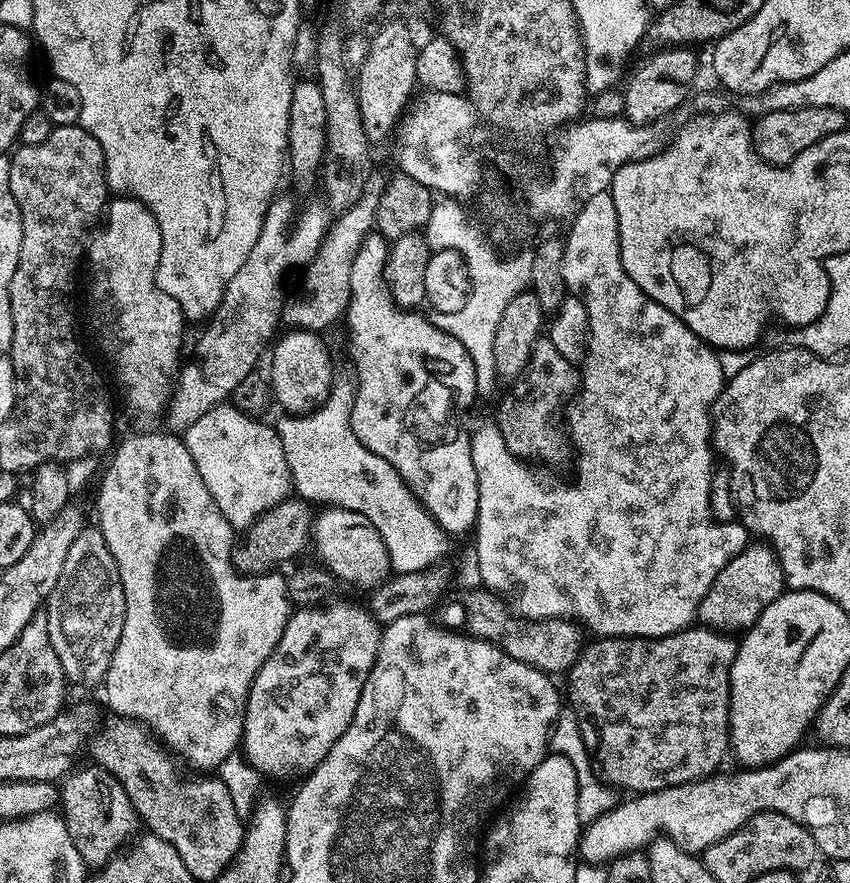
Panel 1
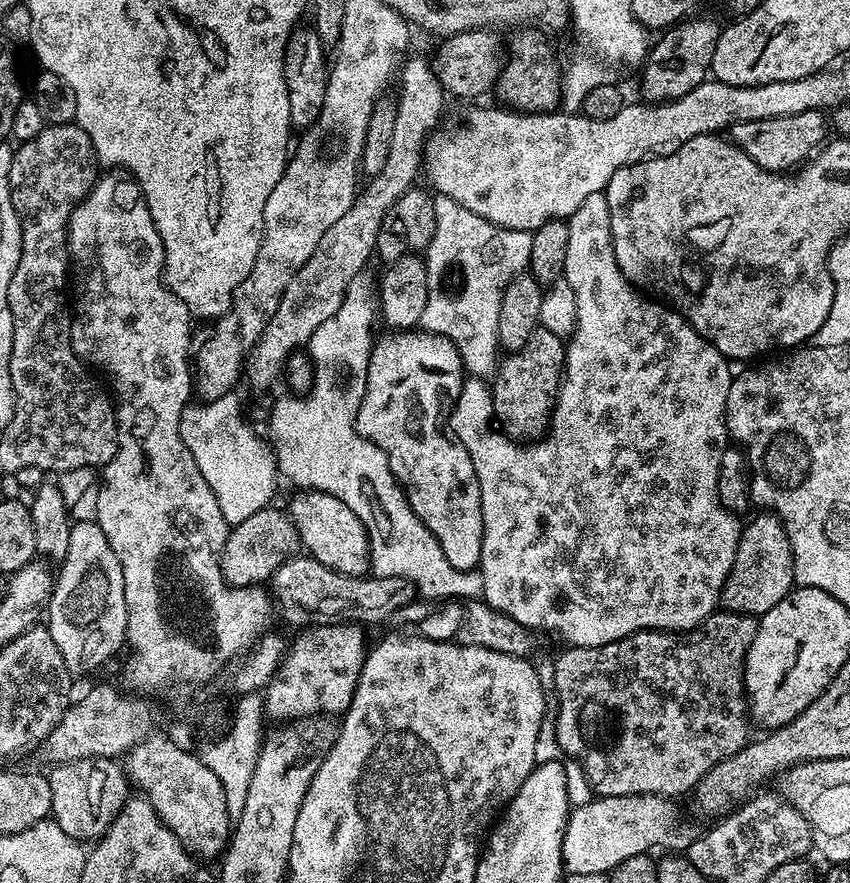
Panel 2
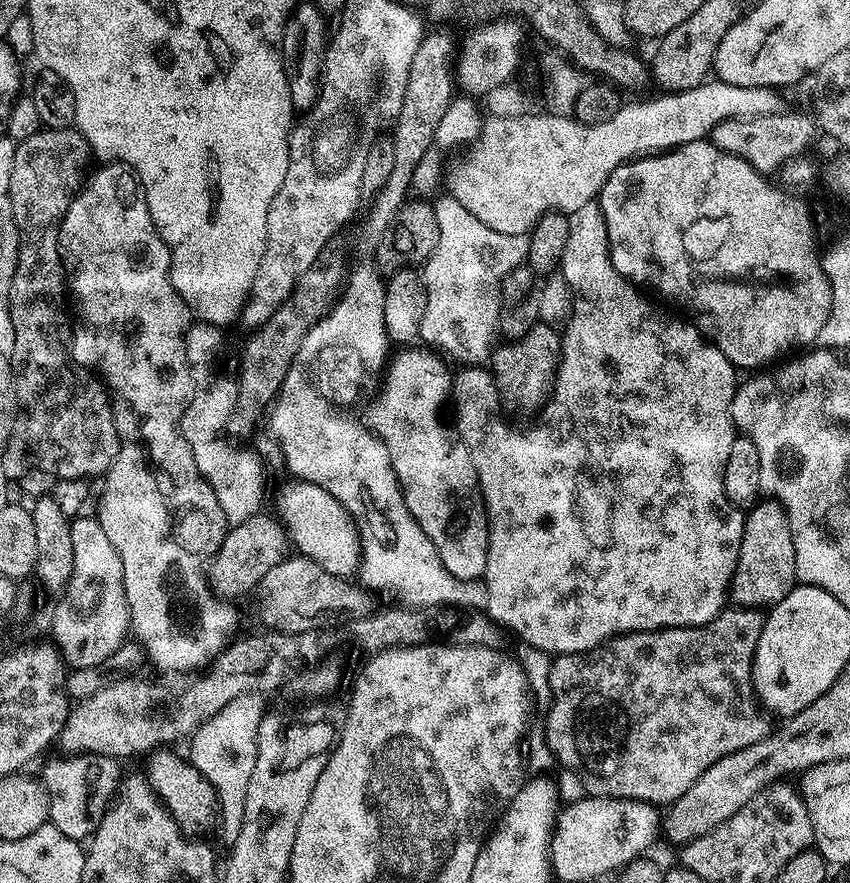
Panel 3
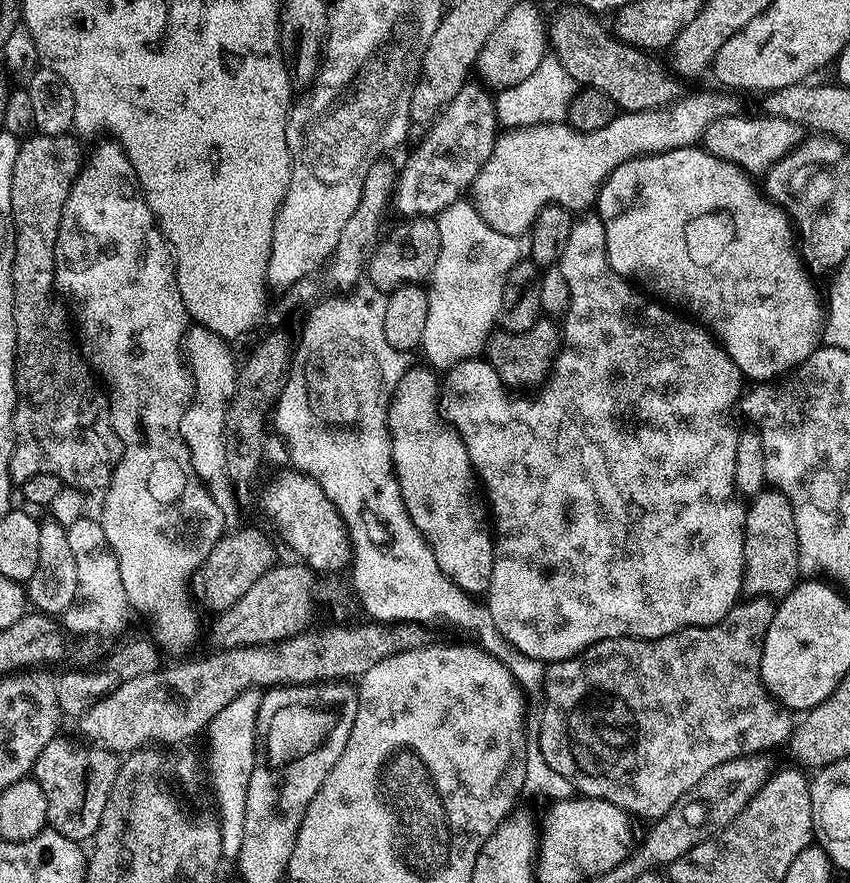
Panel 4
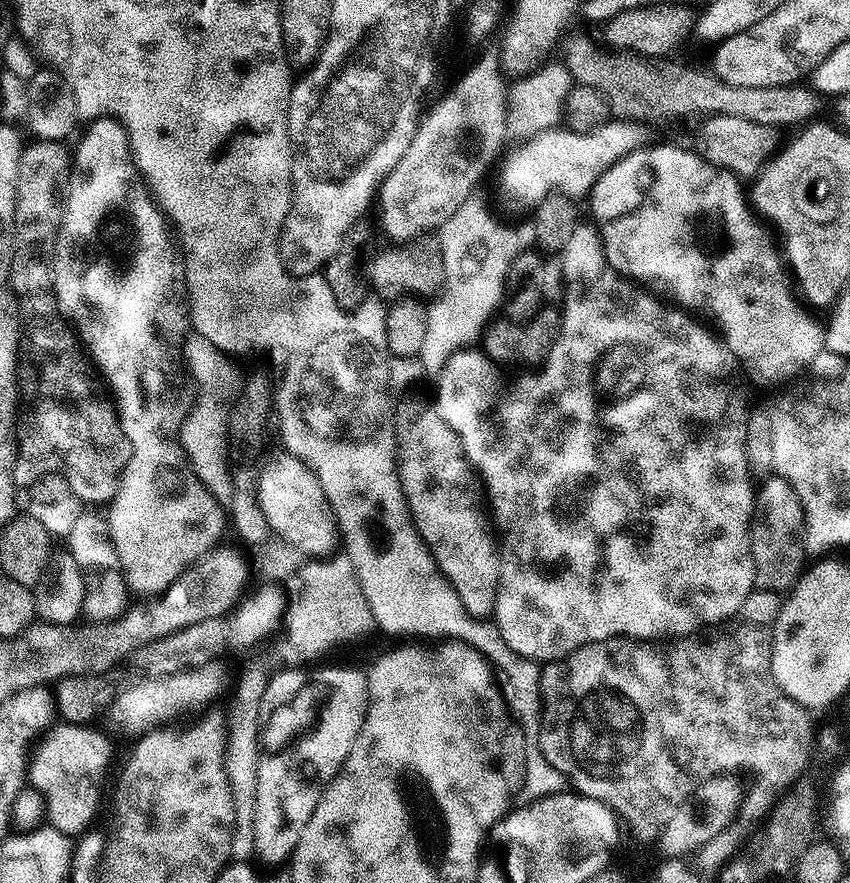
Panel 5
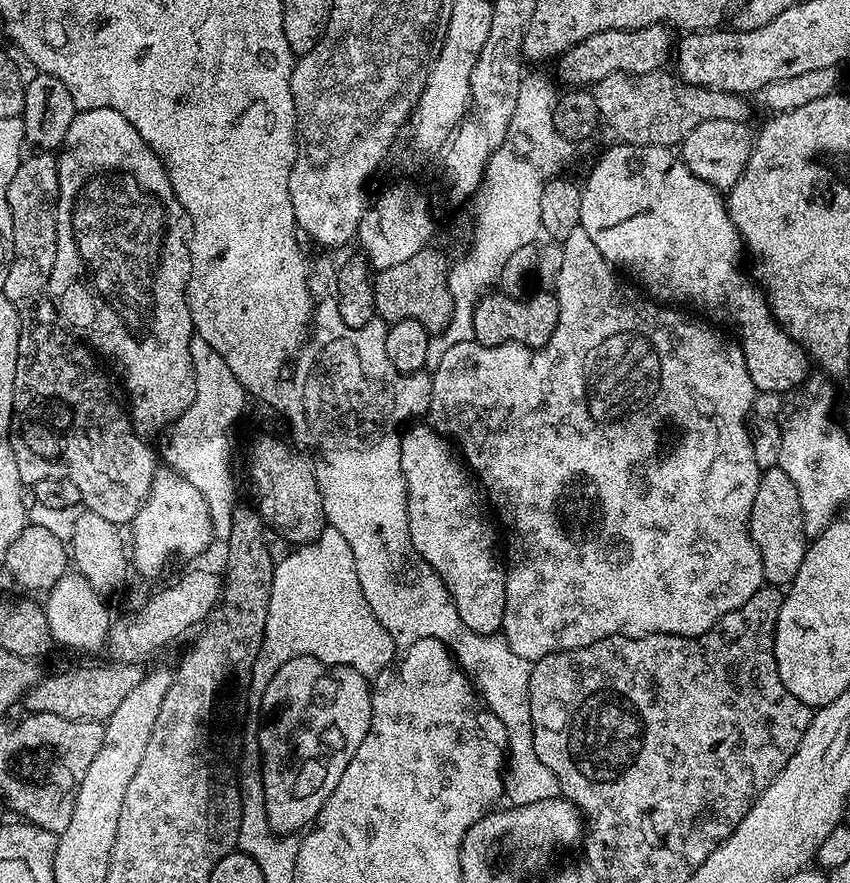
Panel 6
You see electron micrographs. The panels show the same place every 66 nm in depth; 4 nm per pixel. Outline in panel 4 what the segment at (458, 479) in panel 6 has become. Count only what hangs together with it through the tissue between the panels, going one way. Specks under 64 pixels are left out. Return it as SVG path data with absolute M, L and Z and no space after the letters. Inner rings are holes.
M409 367L407 371L405 371L403 378L400 379L395 392L392 394L392 401L388 403L388 433L392 435L392 469L396 471L396 481L400 487L400 493L404 499L406 510L410 514L414 526L418 526L418 530L426 538L426 542L430 546L430 550L434 554L438 566L462 591L469 594L477 594L476 592L484 594L487 593L488 587L490 586L492 571L494 570L494 558L496 557L494 532L490 527L489 517L486 515L486 500L482 495L481 489L478 487L476 470L472 466L472 459L466 450L464 439L456 433L456 429L448 423L447 419L442 415L441 409L438 407L438 397L441 395L442 388L438 383L437 373L433 371L431 367L423 367L424 368Z

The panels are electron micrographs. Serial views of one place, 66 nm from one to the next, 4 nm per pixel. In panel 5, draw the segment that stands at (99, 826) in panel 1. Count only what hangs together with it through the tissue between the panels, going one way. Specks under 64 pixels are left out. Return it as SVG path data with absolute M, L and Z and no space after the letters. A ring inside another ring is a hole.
M53 723L30 756L30 784L43 800L47 823L69 838L79 837L91 825L88 823L96 812L100 778L112 758L107 734L92 727L96 726Z

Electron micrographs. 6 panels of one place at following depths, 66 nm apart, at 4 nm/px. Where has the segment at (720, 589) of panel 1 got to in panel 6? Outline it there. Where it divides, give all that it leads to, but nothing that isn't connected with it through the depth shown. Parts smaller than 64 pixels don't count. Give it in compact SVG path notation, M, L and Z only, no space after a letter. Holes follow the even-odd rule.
M775 466L761 471L758 494L754 494L754 506L748 528L752 532L753 542L758 546L758 554L762 558L765 581L772 586L791 584L802 566L804 555L808 553L810 537L804 530L804 515L802 514L802 502L798 498L798 486L794 486L794 482L790 482L790 474L786 474L786 470Z

